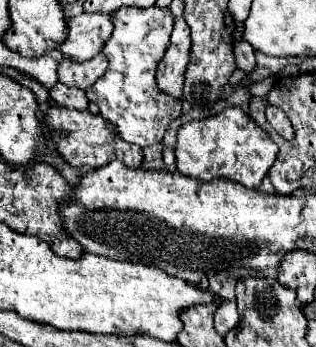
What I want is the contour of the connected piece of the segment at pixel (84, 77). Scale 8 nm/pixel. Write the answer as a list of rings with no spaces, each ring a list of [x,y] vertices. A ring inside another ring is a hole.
[[[103,53],[83,63],[75,63],[63,57],[59,63],[59,83],[67,87],[87,89],[105,73],[105,69],[107,69],[107,57],[103,57]]]

